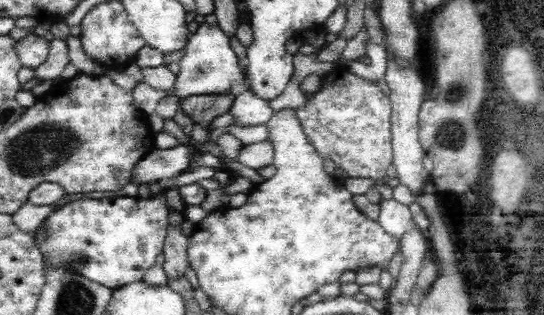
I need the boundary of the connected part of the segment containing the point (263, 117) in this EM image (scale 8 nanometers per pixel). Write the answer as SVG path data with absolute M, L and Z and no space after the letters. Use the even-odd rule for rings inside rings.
M247 89L235 96L229 114L234 117L234 126L267 126L274 111L268 106L268 100L262 100Z

